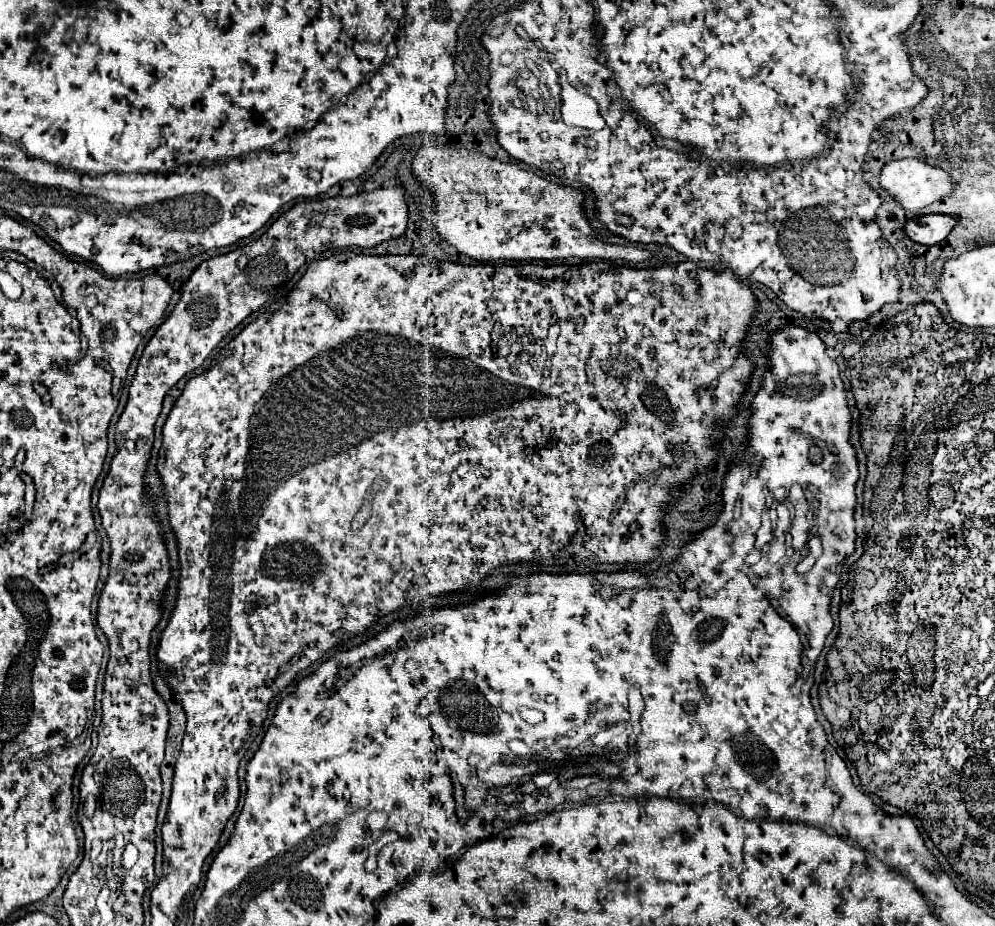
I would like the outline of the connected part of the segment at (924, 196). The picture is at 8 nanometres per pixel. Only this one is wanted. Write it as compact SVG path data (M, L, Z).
M901 159L901 161L887 163L881 169L879 183L909 213L917 213L919 209L943 199L947 193L951 193L955 189L955 183L953 183L949 173L945 173L945 171L937 169L937 167L931 167L931 165L923 163L923 161L917 161L917 159Z

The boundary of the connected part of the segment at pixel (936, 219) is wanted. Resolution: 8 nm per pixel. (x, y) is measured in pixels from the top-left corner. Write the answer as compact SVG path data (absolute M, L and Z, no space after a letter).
M919 215L919 217L909 219L903 231L915 243L937 245L951 233L955 221L957 219L951 215Z

